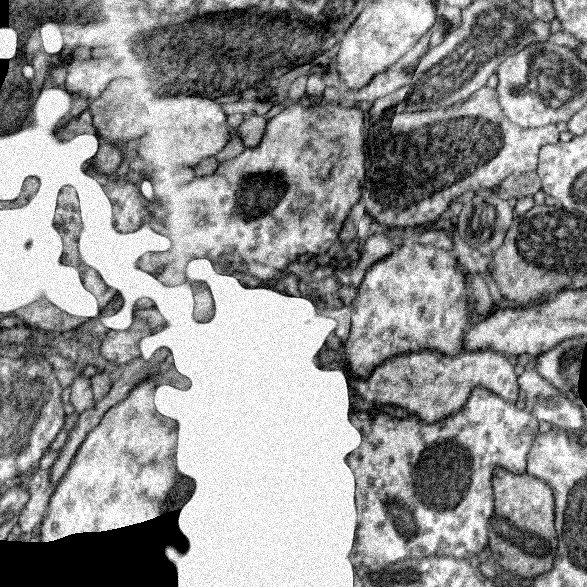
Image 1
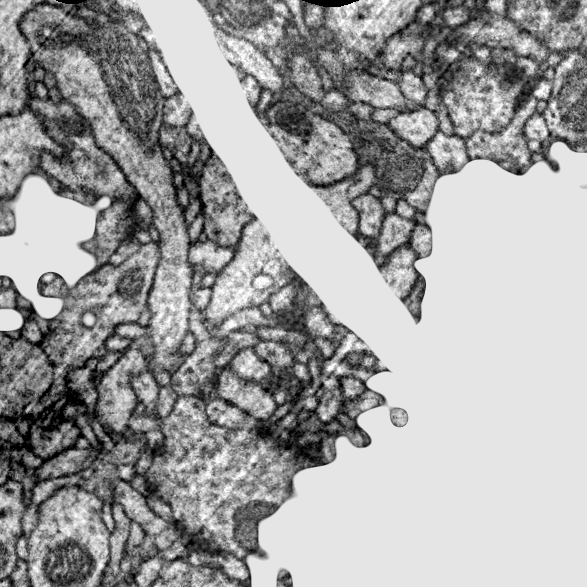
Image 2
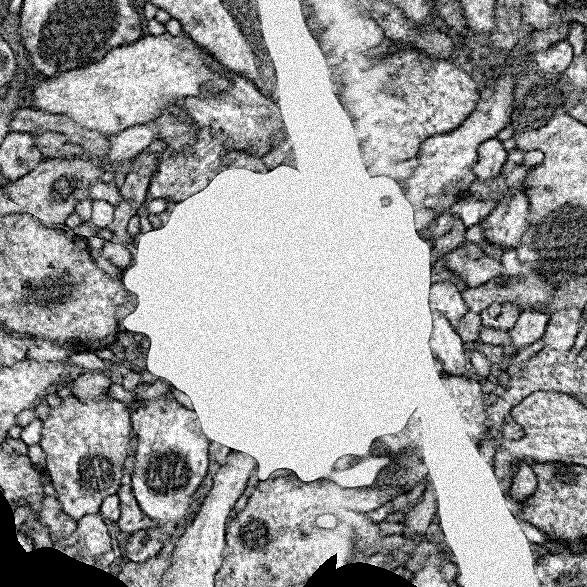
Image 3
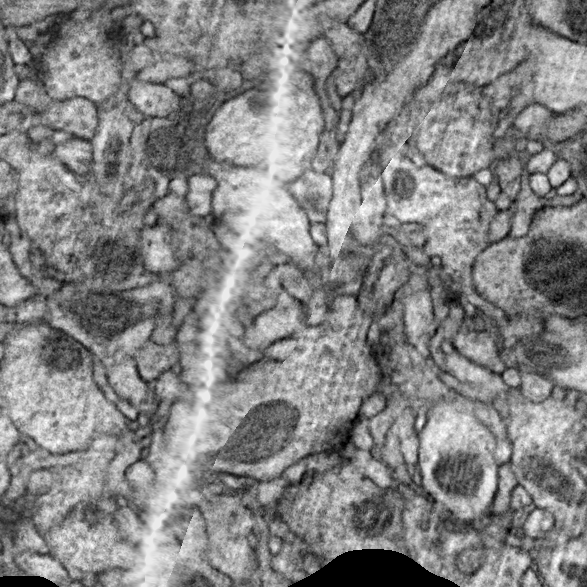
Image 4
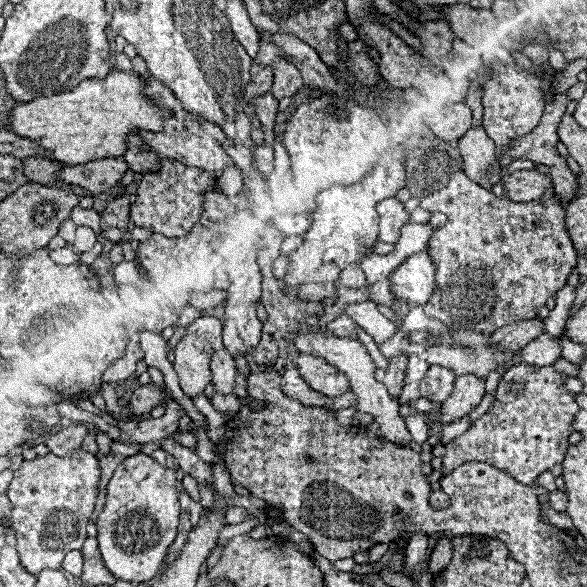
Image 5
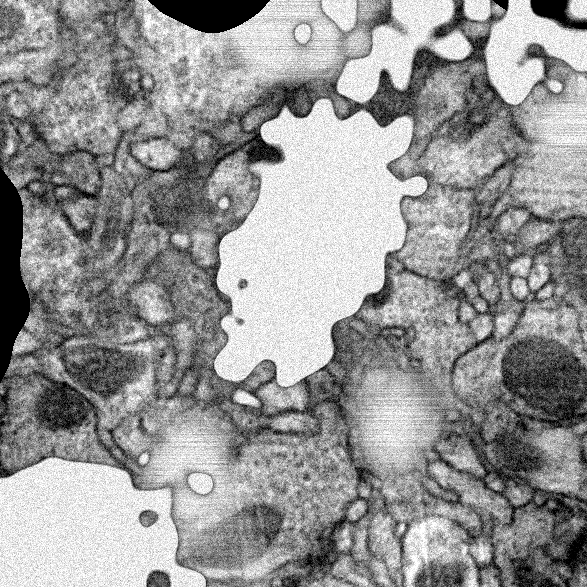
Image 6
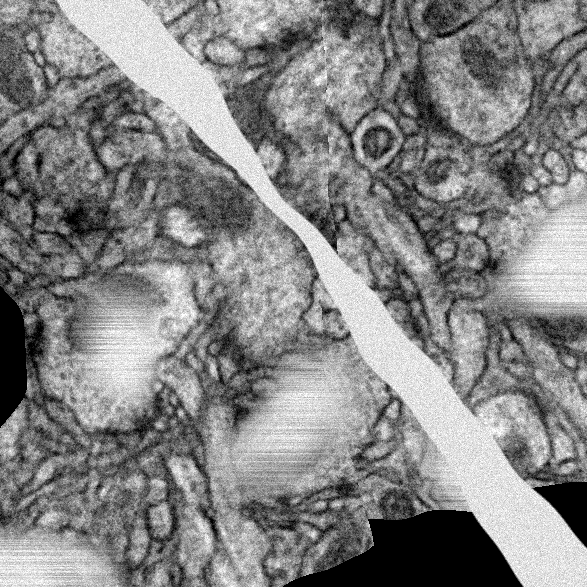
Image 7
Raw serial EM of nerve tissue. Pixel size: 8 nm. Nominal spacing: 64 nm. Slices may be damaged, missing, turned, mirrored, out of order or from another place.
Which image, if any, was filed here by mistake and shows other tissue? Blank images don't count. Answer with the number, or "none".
1

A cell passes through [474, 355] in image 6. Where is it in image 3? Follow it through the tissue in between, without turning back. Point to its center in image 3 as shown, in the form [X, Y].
[39, 280]

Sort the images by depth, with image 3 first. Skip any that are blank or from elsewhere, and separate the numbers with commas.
3, 5, 2, 4, 6, 7

